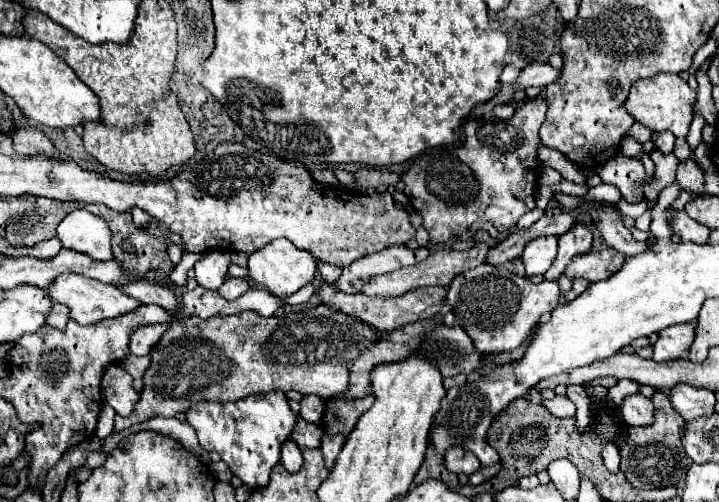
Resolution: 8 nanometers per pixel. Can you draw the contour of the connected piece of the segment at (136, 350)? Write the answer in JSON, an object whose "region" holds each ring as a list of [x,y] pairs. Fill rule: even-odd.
{"region":[[[161,323],[161,325],[145,325],[145,327],[139,327],[135,333],[131,333],[131,353],[133,355],[149,355],[151,349],[159,343],[161,335],[167,331],[167,323]]]}

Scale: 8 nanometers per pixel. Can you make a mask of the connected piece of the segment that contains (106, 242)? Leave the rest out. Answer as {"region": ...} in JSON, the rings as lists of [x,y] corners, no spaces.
{"region":[[[73,209],[59,223],[57,239],[63,249],[85,253],[95,261],[107,261],[113,257],[111,231],[107,229],[107,223],[85,209]]]}

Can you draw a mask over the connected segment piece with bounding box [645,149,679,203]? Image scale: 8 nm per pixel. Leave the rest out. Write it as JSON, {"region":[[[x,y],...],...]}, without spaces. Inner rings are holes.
{"region":[[[657,149],[651,153],[651,161],[655,163],[655,175],[653,175],[651,183],[645,185],[645,197],[655,203],[659,193],[675,181],[675,171],[677,171],[679,161],[673,153],[665,155],[665,153],[659,153]]]}

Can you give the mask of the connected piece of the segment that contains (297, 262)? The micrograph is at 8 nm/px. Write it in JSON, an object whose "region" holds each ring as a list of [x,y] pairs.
{"region":[[[277,239],[271,245],[265,245],[263,249],[255,251],[253,255],[249,255],[249,279],[255,281],[257,285],[265,287],[267,291],[271,291],[275,297],[285,299],[289,295],[293,295],[295,291],[299,291],[301,287],[309,285],[315,277],[317,271],[317,261],[311,253],[297,249],[291,241],[287,239]]]}

